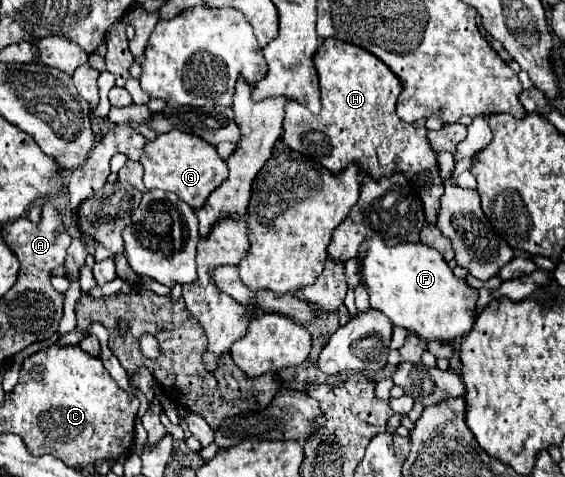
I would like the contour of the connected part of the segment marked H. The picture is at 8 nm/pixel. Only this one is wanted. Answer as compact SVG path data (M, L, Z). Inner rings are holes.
M325 39L321 43L319 51L315 53L315 67L319 73L323 109L319 115L313 115L303 105L289 101L285 105L285 121L283 121L285 145L309 159L319 161L333 175L341 173L351 163L355 163L363 173L371 175L373 179L391 177L393 173L403 173L405 177L409 177L409 183L419 193L427 223L433 225L437 219L443 181L439 177L437 155L427 141L425 125L423 123L405 125L403 121L399 121L399 117L395 113L395 103L397 103L397 97L401 91L401 81L397 81L393 71L383 61L377 61L377 57L373 57L369 51L355 47L351 43L341 43L339 39Z

